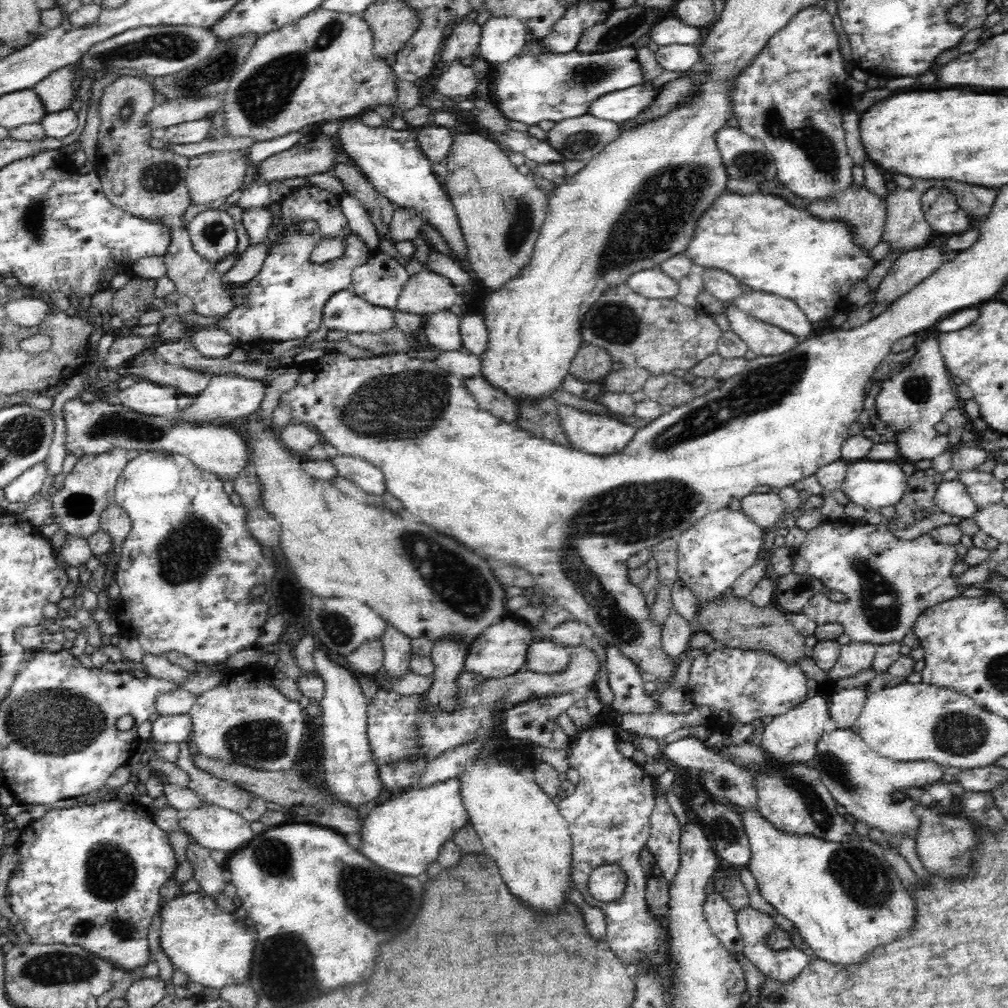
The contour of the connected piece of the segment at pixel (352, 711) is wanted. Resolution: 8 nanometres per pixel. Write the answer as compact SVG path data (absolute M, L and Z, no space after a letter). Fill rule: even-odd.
M320 646L314 650L316 672L325 682L324 696L319 700L322 711L323 766L327 791L342 803L356 808L356 804L372 802L384 790L378 778L378 764L371 760L367 744L367 700L362 693L358 677L351 669L332 661Z

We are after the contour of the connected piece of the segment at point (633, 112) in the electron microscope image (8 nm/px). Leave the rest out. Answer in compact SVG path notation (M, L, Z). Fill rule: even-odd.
M650 83L612 91L594 101L589 113L600 120L626 123L642 114L646 107L652 106L660 92L662 87L654 89Z

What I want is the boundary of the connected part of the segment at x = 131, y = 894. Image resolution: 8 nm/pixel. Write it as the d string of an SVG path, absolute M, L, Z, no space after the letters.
M97 798L95 803L77 804L74 807L52 809L42 818L32 820L27 826L21 829L21 834L17 842L18 854L20 854L20 862L8 880L6 887L6 901L12 907L14 914L18 916L19 922L24 924L24 930L31 938L34 944L67 944L78 945L90 951L90 954L96 954L98 957L110 961L114 964L116 970L125 972L134 972L140 970L141 967L147 966L150 961L150 946L148 945L148 928L152 924L152 916L158 911L160 900L160 888L174 878L177 870L178 861L176 854L172 849L170 833L160 828L153 819L149 809L145 808L140 802L133 810L133 803L124 804L118 799L106 800Z

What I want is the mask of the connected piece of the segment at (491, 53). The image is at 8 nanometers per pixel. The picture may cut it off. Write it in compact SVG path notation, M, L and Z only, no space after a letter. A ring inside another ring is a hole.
M491 17L482 26L479 52L491 64L504 63L525 45L526 25L513 17Z

